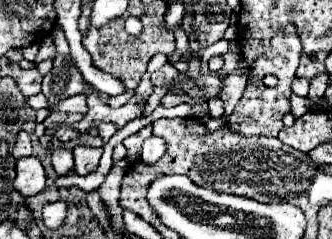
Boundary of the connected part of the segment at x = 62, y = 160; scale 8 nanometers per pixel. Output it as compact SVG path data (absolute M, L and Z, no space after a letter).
M52 138L52 144L54 144L52 166L54 166L54 170L56 170L58 176L68 176L74 170L74 156L72 156L72 152L60 148L62 144L56 138Z

